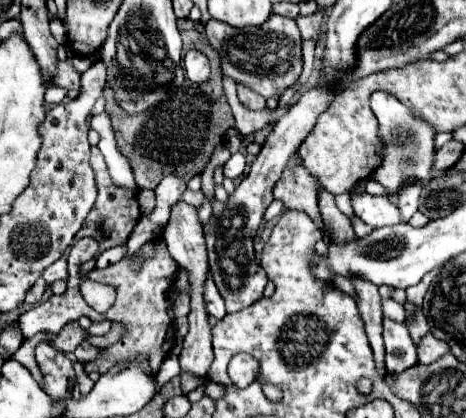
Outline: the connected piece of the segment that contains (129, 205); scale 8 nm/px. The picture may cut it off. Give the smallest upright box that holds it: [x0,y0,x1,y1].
[79,146,139,252]

